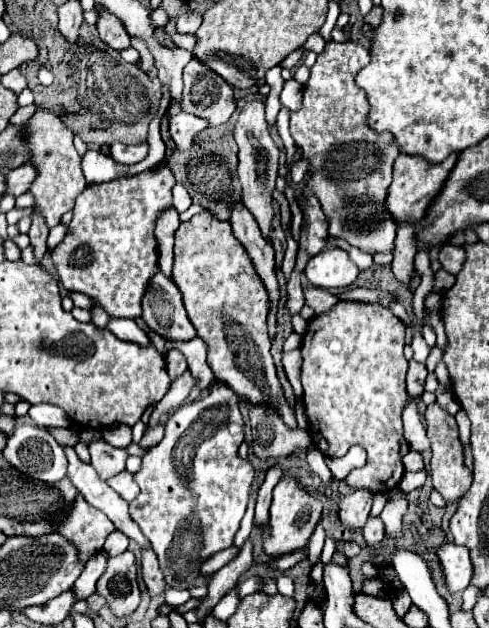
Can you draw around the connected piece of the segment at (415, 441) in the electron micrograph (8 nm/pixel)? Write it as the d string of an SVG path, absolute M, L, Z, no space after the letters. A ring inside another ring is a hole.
M410 401L406 405L406 411L402 413L402 419L404 419L404 435L406 435L408 445L418 453L430 449L430 441L426 437L426 429L424 429L420 417L418 417L418 409L416 409L414 401Z

